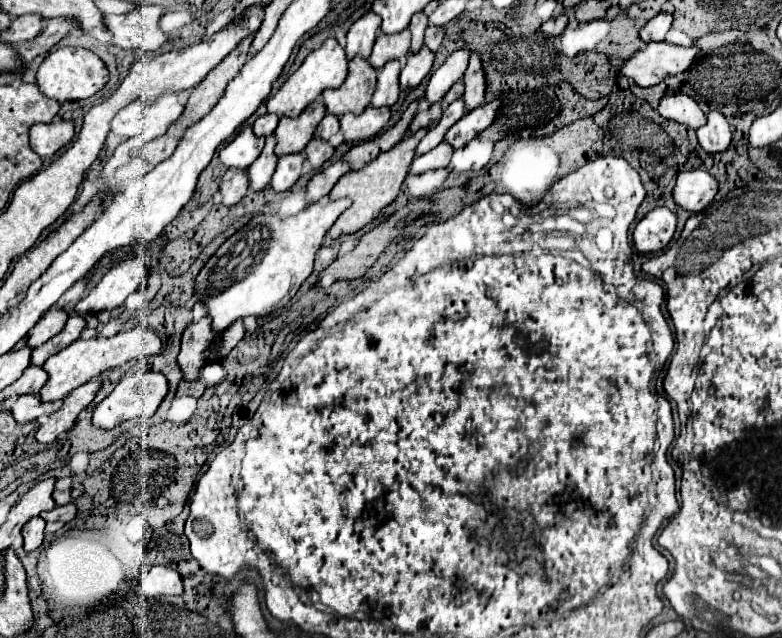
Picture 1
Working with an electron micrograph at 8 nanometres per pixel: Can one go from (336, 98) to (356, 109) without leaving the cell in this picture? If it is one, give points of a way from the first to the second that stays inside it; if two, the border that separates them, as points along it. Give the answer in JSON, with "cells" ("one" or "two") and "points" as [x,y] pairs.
{"cells":"one","points":[[342,94]]}

